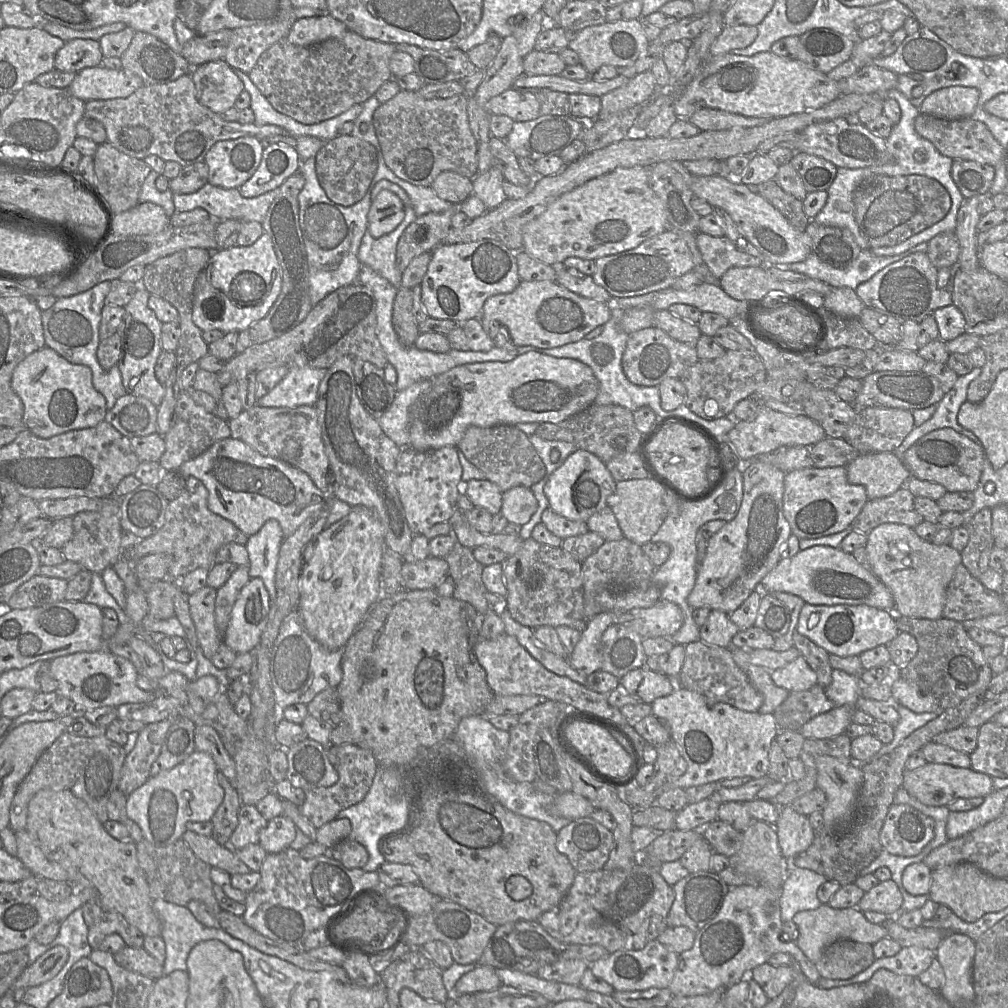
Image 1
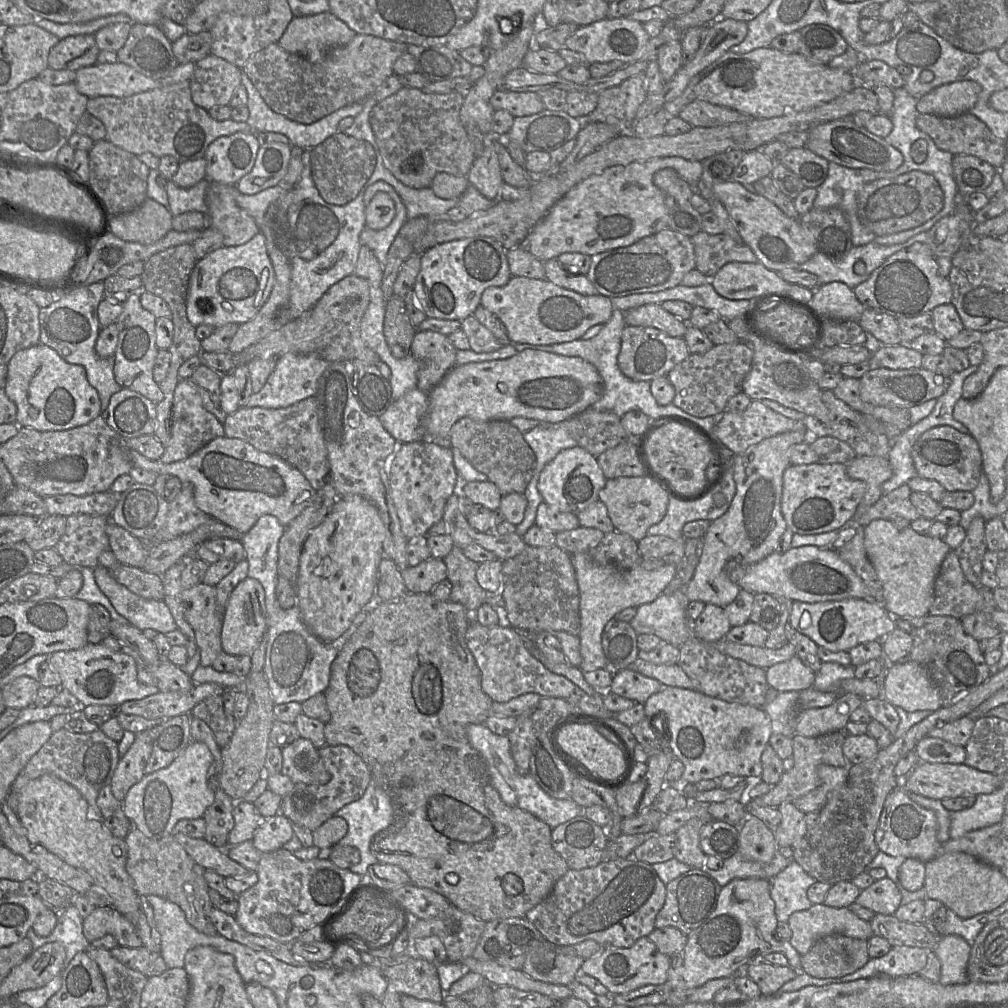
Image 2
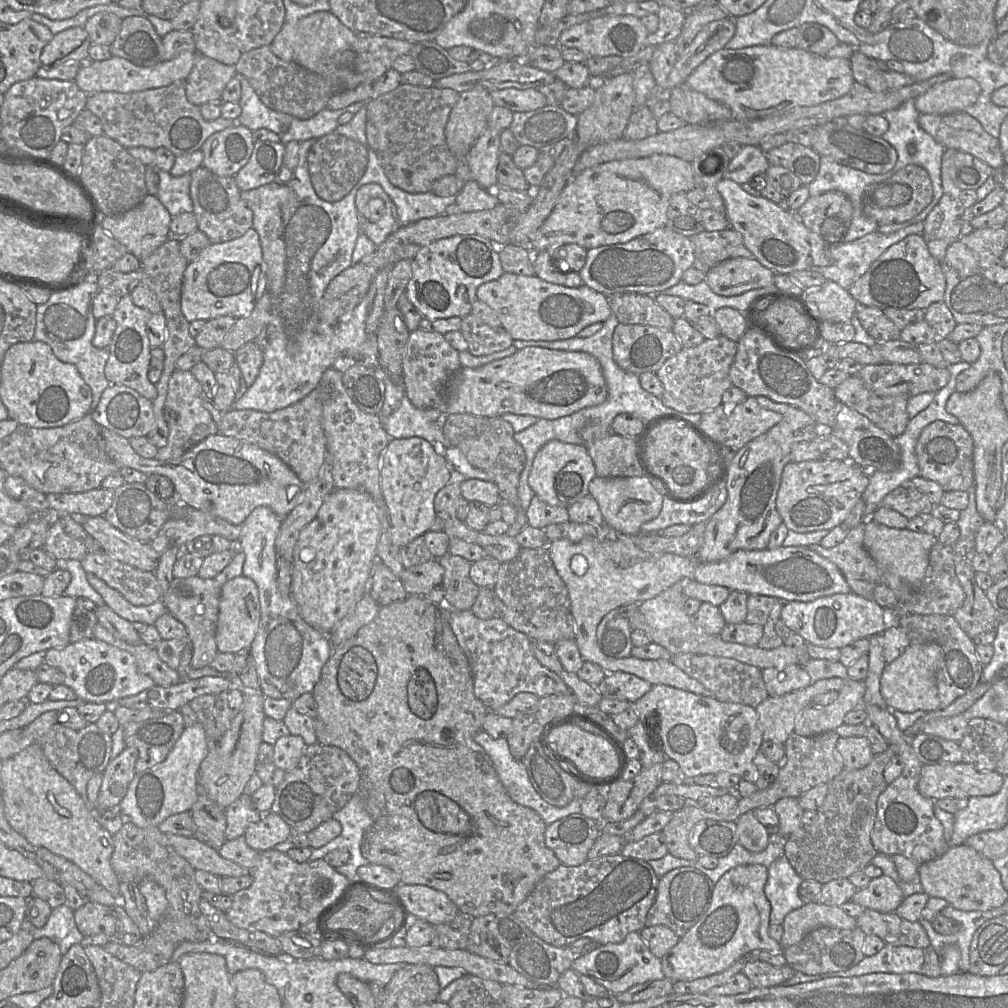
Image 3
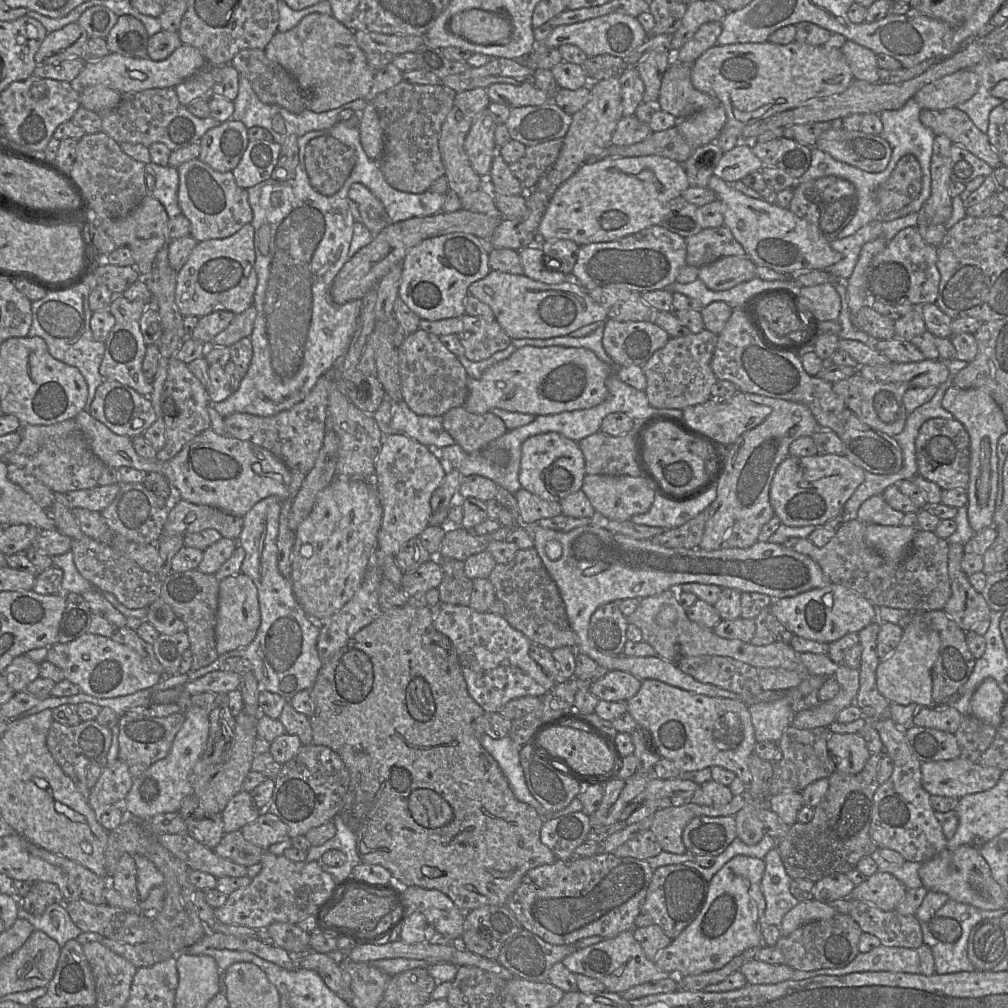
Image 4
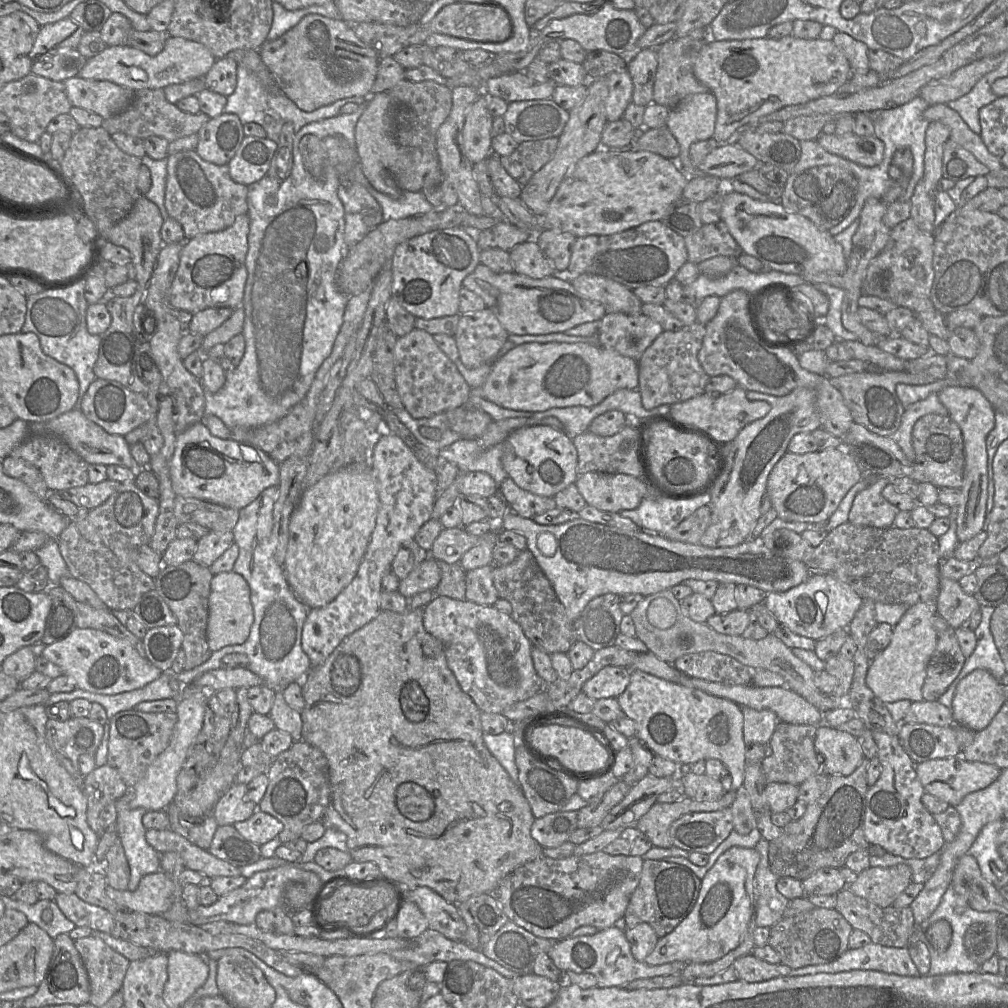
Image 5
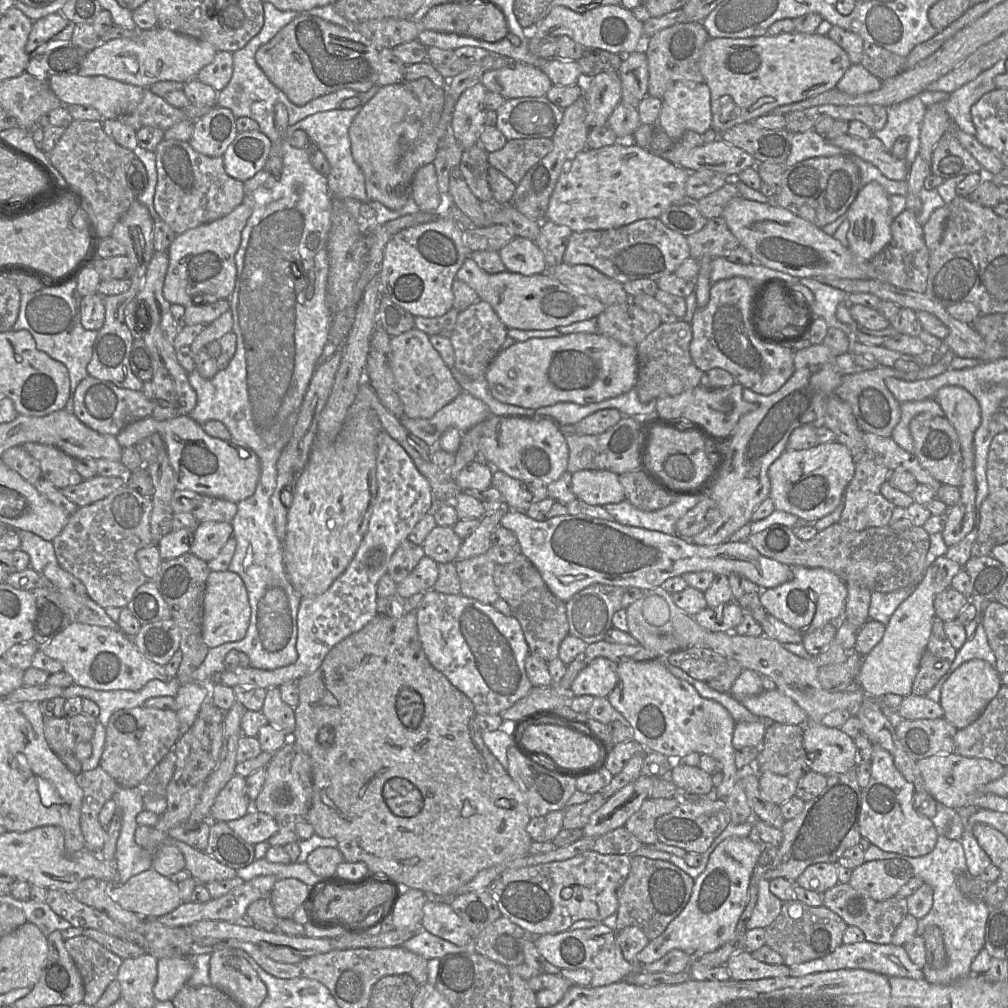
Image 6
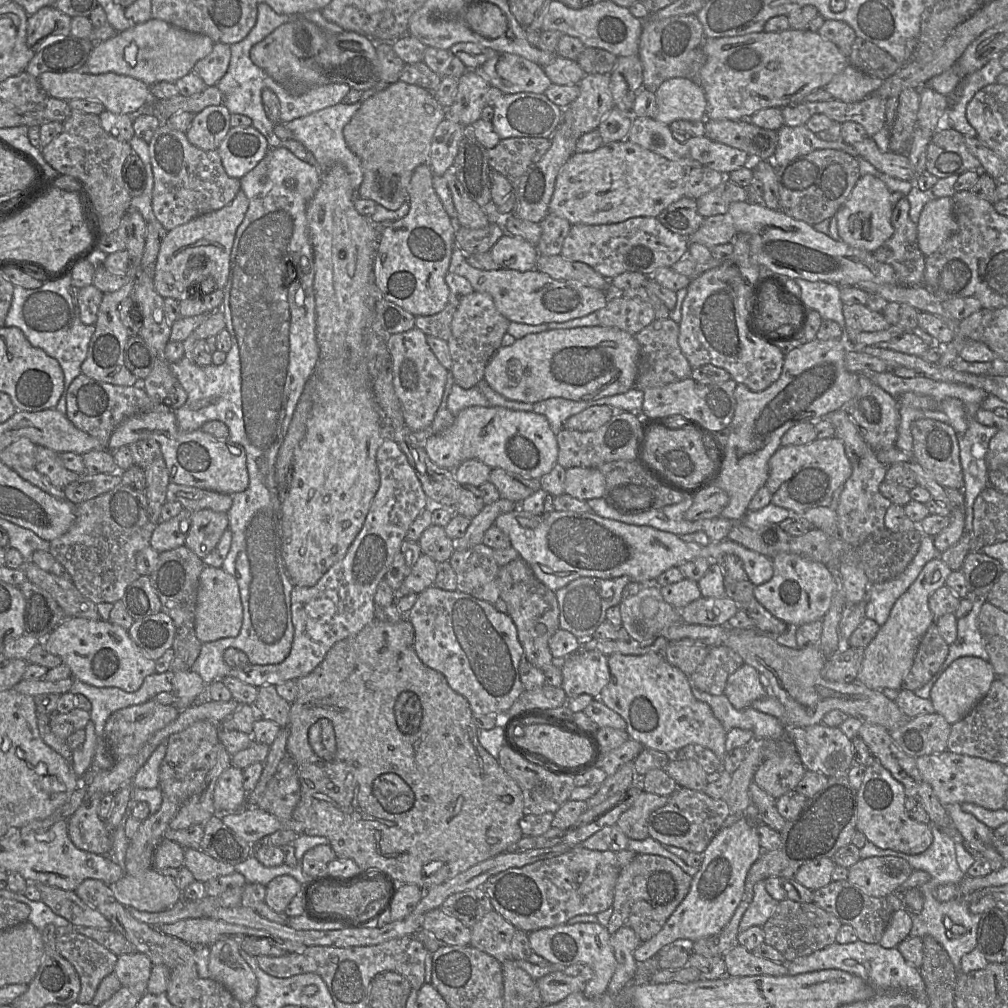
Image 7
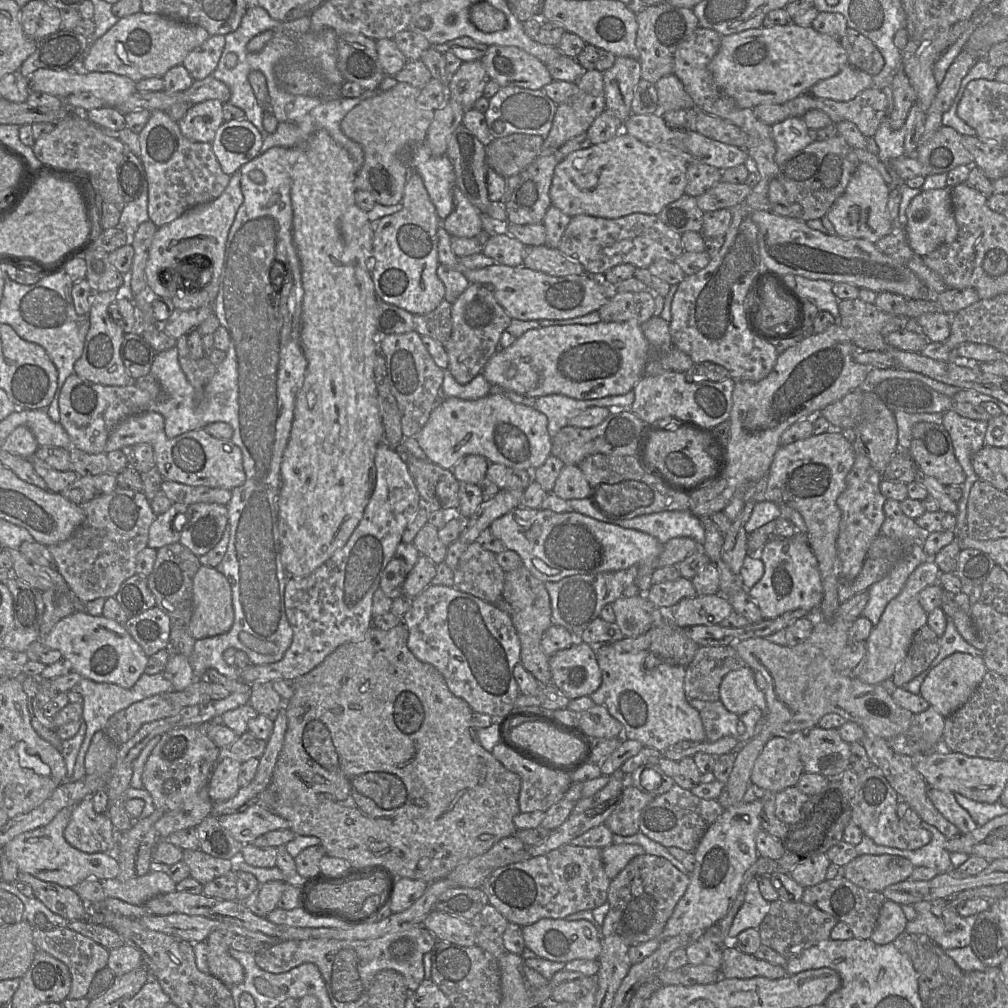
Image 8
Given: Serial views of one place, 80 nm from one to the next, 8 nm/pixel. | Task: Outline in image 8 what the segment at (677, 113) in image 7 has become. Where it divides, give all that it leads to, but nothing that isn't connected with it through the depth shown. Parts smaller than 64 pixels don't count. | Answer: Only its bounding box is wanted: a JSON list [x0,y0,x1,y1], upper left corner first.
[655,74,694,120]

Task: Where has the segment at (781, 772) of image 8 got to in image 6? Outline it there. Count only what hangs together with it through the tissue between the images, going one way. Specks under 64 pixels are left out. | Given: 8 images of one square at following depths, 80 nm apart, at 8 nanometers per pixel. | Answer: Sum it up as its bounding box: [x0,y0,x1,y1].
[759,771,803,806]

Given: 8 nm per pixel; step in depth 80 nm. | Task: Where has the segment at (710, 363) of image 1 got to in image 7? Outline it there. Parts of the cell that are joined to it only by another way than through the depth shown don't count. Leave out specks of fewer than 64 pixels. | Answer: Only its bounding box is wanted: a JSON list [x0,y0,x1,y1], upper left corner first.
[634,319,693,391]

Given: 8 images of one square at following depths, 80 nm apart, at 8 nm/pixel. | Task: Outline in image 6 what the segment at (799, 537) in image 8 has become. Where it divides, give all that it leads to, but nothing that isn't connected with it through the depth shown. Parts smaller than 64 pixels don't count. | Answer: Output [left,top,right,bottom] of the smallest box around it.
[760,565,847,634]

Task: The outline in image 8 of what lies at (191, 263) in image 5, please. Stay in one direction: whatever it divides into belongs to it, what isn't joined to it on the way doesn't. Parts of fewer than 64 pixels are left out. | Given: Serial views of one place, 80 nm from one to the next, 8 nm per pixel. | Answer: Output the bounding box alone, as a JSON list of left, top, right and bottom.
[145,170,243,298]

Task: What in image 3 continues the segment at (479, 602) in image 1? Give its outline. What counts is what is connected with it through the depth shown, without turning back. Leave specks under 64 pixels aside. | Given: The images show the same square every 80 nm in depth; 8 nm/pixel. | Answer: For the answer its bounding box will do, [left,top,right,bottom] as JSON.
[438,553,480,610]

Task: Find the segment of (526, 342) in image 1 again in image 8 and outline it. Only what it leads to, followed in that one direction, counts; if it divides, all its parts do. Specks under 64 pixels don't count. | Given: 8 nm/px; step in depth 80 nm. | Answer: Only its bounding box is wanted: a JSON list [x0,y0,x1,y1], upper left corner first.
[438,227,610,320]

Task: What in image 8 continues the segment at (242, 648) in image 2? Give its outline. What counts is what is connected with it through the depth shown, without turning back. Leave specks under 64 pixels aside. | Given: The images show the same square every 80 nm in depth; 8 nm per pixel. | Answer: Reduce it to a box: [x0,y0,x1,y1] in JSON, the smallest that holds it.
[190,565,234,640]

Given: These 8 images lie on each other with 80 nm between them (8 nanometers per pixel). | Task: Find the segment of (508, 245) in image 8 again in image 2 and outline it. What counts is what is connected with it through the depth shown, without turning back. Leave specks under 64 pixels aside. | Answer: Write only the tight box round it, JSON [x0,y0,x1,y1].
[544,259,598,296]

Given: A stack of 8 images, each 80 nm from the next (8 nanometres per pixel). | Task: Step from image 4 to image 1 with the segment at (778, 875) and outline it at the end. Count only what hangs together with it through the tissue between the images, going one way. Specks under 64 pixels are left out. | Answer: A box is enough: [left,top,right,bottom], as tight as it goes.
[779,866,826,922]

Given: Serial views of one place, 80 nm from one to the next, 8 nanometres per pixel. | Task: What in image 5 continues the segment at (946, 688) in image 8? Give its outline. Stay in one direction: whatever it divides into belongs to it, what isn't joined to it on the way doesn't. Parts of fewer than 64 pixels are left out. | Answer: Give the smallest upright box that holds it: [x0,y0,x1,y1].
[951,669,1006,732]

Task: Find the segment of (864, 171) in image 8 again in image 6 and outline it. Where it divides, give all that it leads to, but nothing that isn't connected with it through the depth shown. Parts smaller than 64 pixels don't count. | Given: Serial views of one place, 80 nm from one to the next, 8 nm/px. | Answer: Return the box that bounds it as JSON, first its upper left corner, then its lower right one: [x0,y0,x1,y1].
[846,182,891,263]

